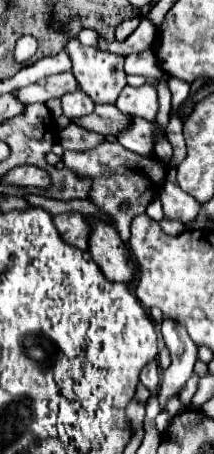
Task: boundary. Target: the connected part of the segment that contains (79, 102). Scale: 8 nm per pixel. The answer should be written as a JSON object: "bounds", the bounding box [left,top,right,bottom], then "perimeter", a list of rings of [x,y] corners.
{"bounds":[61,89,95,121],"perimeter":[[[77,89],[73,93],[65,93],[61,97],[61,105],[63,105],[63,115],[71,121],[93,113],[93,107],[95,107],[91,97],[87,93],[83,93],[81,89]]]}

